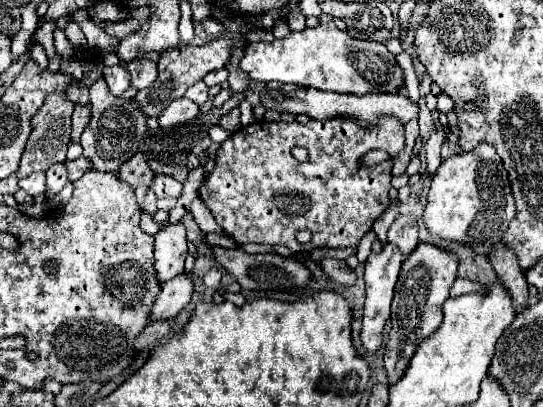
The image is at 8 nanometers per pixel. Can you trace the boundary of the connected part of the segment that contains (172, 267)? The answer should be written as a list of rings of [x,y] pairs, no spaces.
[[[182,222],[166,224],[156,234],[156,268],[158,268],[158,280],[166,282],[172,276],[180,274],[184,270],[184,260],[188,256],[188,240],[186,240],[186,226]]]

